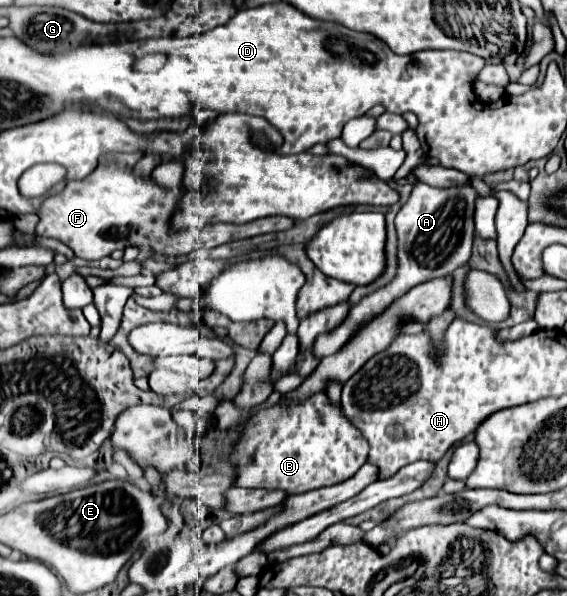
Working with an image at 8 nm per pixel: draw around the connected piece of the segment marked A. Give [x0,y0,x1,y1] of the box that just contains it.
[314,183,478,359]

